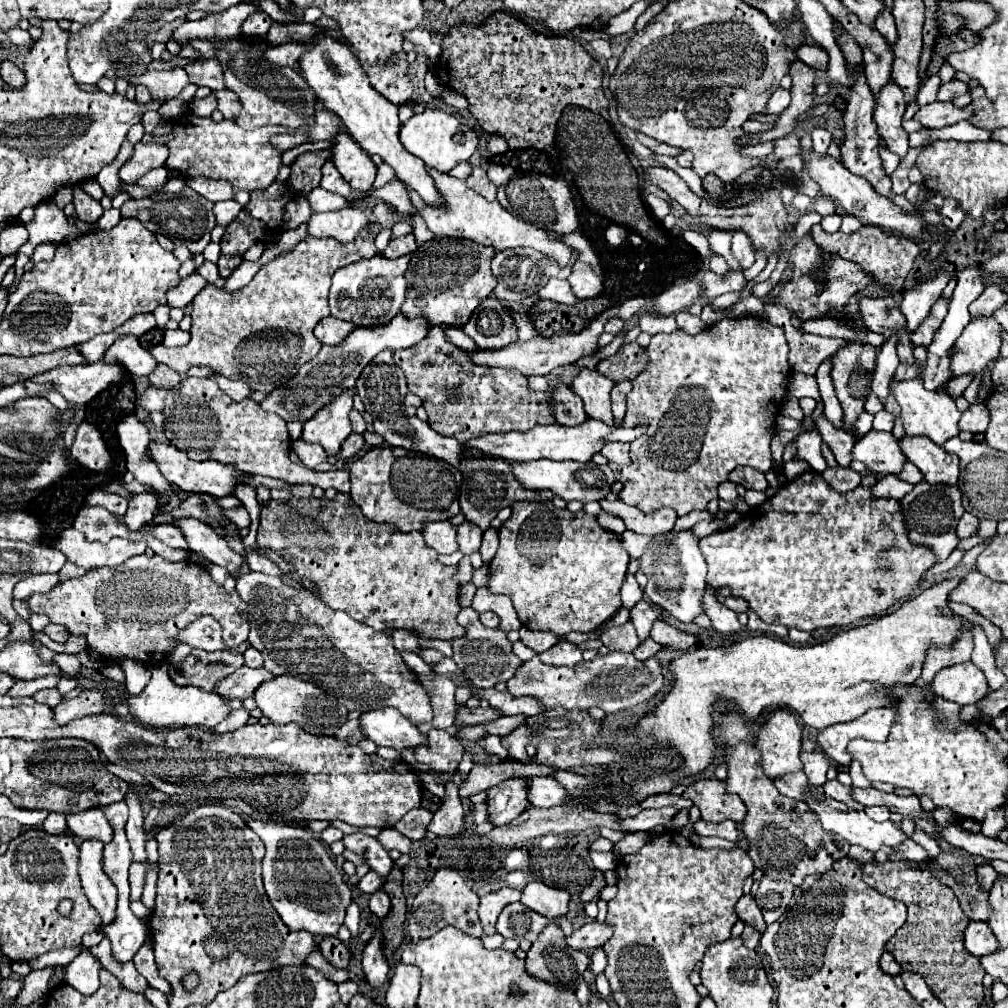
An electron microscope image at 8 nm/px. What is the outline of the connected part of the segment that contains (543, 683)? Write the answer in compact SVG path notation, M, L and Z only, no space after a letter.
M607 652L605 656L597 656L589 662L581 660L579 664L571 666L571 668L553 668L551 664L543 664L539 654L535 654L531 660L523 662L521 668L517 668L517 672L509 678L507 682L507 690L515 696L515 698L521 698L521 696L533 696L535 700L539 700L539 704L543 706L543 710L551 710L551 708L565 708L565 710L589 710L593 706L605 710L607 714L609 712L619 712L623 708L631 708L639 702L645 702L649 698L653 698L657 692L665 690L665 686L669 684L669 674L667 670L663 670L659 666L659 660L653 656L649 660L635 660L633 654L625 654L625 652Z

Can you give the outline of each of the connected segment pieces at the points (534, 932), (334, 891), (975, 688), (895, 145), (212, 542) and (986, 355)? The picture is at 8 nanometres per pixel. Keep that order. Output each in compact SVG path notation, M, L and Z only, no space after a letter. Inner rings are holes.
M513 902L499 914L497 932L505 938L527 938L535 942L549 922L549 918L525 908L521 902Z
M253 818L247 820L247 826L265 844L267 852L263 858L263 884L281 920L291 930L307 930L313 936L337 936L337 930L345 918L345 910L351 904L351 888L345 882L343 872L335 866L331 854L325 850L323 842L311 830L301 828L301 826L287 826L279 822L263 822L263 820L253 820Z
M965 662L937 672L929 690L961 706L975 704L987 694L987 680L985 674L973 662Z
M889 80L889 84L881 90L877 104L875 104L875 124L877 124L877 132L885 142L885 148L897 156L905 156L907 154L907 132L901 126L901 116L905 112L907 104L903 100L903 92L901 88Z
M177 518L177 520L173 520L173 526L181 528L191 552L207 558L213 564L225 566L231 574L243 562L243 556L233 552L227 546L227 542L223 540L223 536L219 536L207 524L199 522L199 520L193 520L193 518Z
M993 318L971 320L957 344L953 346L951 356L951 374L953 376L979 376L983 368L999 356L999 332L1001 326Z

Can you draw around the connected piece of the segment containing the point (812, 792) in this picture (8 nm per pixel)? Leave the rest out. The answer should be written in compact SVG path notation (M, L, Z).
M795 772L795 774L787 774L783 780L775 780L775 786L781 794L795 798L795 800L803 800L805 798L803 792L809 792L809 796L821 796L821 800L823 800L825 798L823 788L811 788L807 782L809 780L803 772Z

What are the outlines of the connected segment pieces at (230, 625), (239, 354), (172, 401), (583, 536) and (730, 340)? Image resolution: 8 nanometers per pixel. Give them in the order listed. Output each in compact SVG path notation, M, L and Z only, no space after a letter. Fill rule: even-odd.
M147 554L133 556L115 568L107 568L107 566L93 568L85 576L79 576L67 582L59 582L45 594L33 594L27 600L27 606L31 608L31 612L47 614L51 622L63 624L69 630L69 634L85 636L87 646L91 650L95 650L99 656L115 664L119 664L123 658L139 660L149 666L159 664L167 656L167 652L173 648L177 636L187 628L187 624L193 620L199 620L205 614L211 614L213 618L217 616L219 624L223 626L225 642L229 642L229 648L235 648L241 642L245 642L249 634L247 604L237 596L237 592L227 594L223 586L217 586L211 580L209 572L203 566L191 560L167 562L157 554L155 556L147 556Z
M367 228L351 244L307 236L291 252L265 264L251 284L241 290L229 292L207 284L191 302L193 324L189 344L179 348L157 344L149 352L157 362L171 366L179 374L191 366L207 366L229 380L243 380L251 390L269 394L273 388L287 384L305 362L319 354L321 342L313 336L313 328L321 318L329 316L327 292L333 272L375 254Z
M185 378L181 388L165 400L165 436L169 442L183 450L193 460L219 460L233 464L243 472L261 474L285 480L289 484L311 484L323 490L335 488L337 492L349 492L349 472L337 470L309 470L303 464L291 462L291 438L283 418L263 412L257 402L245 398L241 402L229 400L209 378Z
M513 504L511 518L499 528L499 550L489 564L491 580L487 588L495 594L509 596L519 620L531 630L553 632L563 638L571 630L591 632L605 624L621 608L621 584L627 574L629 554L621 546L621 538L613 532L605 532L595 516L583 510L571 514L569 510L559 510L549 504Z
M747 316L747 318L737 318L737 320L721 320L709 328L705 328L703 332L695 334L695 336L689 336L685 334L683 330L675 330L671 334L655 334L649 342L649 346L645 348L645 356L647 356L647 366L643 372L639 372L639 376L635 380L631 380L633 384L633 390L629 392L627 396L627 414L625 418L621 420L619 428L637 428L637 426L645 426L645 434L641 438L637 438L635 442L631 442L631 450L629 450L629 456L633 458L631 464L623 466L621 468L621 484L623 484L623 490L617 494L617 498L629 506L635 506L639 508L641 512L655 512L657 508L673 508L677 512L677 516L685 516L693 510L705 510L707 504L711 500L717 498L717 486L725 480L729 480L729 474L737 468L737 466L751 466L759 472L767 472L771 470L773 462L771 462L771 450L769 450L769 442L773 438L773 432L775 432L775 416L781 412L781 402L787 394L787 378L789 378L789 364L787 364L787 340L785 340L785 334L779 326L773 326L769 324L765 318L759 318L759 316Z

